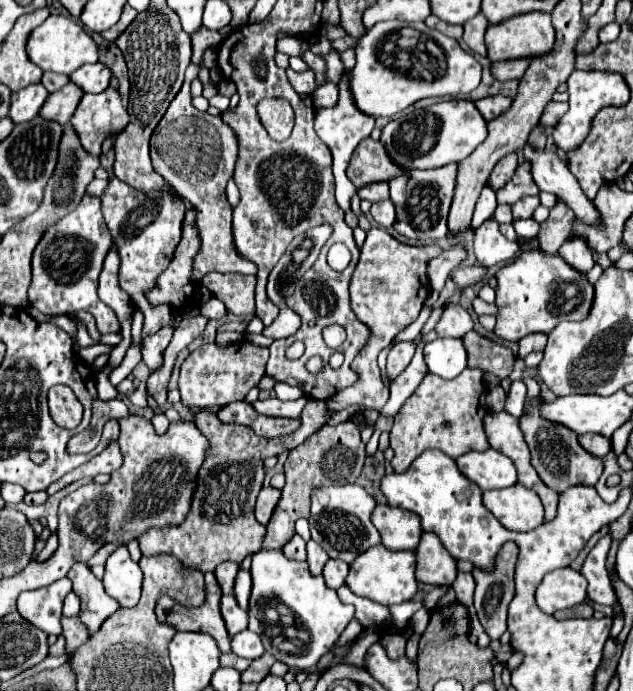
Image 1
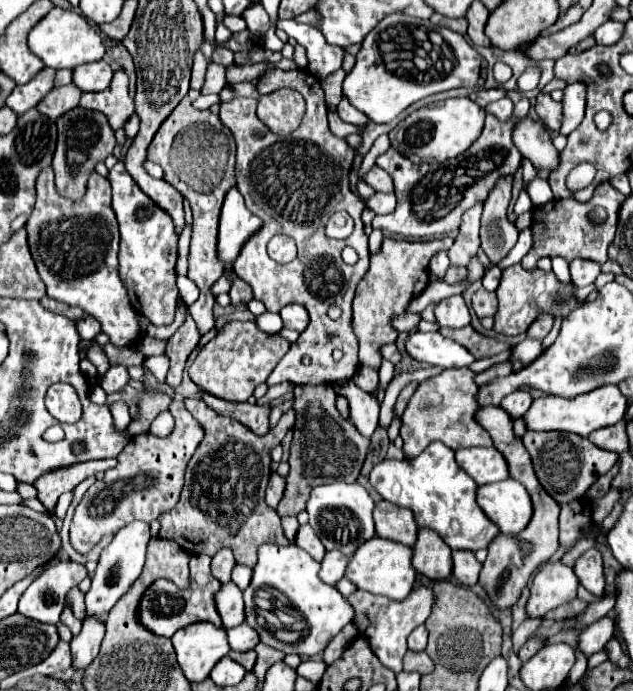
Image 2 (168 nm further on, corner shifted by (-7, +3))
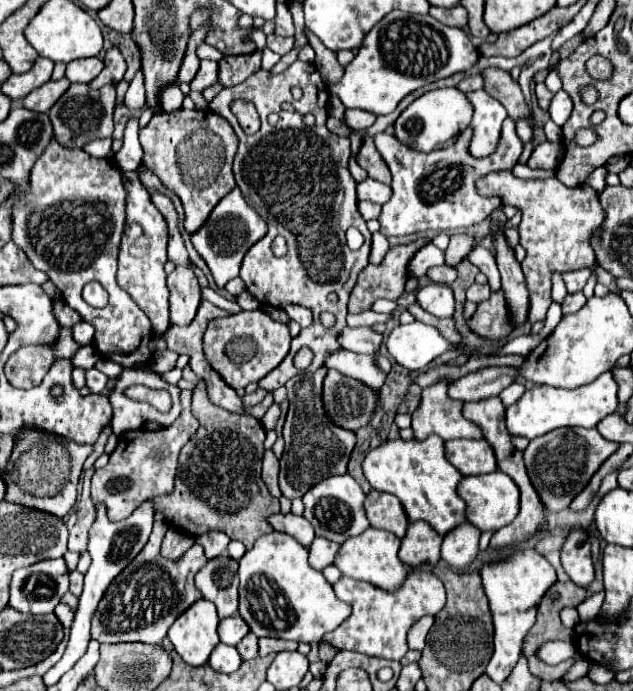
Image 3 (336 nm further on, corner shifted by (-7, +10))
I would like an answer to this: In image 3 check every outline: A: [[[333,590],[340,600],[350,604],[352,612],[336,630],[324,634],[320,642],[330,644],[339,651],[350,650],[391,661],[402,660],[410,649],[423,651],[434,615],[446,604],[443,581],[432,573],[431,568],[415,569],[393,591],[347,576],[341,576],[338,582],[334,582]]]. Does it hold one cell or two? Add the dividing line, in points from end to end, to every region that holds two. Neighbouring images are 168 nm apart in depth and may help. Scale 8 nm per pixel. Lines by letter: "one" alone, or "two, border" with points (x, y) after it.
A: two, border (433, 615), (425, 614), (408, 630), (405, 639), (410, 648)

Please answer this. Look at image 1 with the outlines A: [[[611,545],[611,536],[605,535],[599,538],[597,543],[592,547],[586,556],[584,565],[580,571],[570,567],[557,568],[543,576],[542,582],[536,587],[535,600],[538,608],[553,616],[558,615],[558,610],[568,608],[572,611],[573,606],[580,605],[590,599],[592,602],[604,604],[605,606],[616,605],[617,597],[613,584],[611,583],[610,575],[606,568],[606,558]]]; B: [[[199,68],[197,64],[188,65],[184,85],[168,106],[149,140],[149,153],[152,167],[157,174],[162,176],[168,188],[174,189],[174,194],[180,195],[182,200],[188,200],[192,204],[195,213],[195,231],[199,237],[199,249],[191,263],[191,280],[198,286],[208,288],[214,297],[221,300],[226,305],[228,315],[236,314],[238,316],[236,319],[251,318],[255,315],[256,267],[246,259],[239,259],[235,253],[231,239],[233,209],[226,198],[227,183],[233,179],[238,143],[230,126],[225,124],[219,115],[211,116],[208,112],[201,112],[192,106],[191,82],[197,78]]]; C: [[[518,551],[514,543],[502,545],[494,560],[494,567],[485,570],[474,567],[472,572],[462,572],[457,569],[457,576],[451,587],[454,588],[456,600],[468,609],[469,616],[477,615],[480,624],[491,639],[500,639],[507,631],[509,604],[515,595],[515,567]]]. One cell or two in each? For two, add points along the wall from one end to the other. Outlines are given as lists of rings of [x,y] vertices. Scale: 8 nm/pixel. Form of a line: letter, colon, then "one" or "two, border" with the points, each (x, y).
A: two, border (579, 571), (586, 581), (587, 598)
B: two, border (254, 275), (238, 272), (210, 271), (200, 281), (201, 285)
C: two, border (471, 572), (474, 580), (472, 605), (476, 614)

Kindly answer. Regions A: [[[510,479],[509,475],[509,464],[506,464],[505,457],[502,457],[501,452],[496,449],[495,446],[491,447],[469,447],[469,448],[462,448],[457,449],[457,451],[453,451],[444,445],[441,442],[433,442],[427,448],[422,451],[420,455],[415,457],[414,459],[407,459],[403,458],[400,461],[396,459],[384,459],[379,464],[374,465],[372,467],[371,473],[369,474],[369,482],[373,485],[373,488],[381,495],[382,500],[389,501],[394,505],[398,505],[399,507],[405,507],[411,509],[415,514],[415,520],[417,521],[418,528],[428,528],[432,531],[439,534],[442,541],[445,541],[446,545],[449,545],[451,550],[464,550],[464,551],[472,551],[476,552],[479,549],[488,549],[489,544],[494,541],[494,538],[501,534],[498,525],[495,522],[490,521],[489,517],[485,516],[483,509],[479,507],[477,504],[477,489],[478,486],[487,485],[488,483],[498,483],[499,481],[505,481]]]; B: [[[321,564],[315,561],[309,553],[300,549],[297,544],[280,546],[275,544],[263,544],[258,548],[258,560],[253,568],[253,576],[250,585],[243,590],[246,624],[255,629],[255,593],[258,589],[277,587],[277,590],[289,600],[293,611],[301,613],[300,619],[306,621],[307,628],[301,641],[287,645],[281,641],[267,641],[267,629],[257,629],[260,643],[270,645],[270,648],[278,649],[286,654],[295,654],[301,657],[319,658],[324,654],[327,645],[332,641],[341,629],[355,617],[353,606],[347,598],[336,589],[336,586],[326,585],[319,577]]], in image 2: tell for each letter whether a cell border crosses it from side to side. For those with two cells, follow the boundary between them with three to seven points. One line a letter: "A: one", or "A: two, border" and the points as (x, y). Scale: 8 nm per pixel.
A: two, border (455, 452), (454, 459), (477, 486)
B: one

